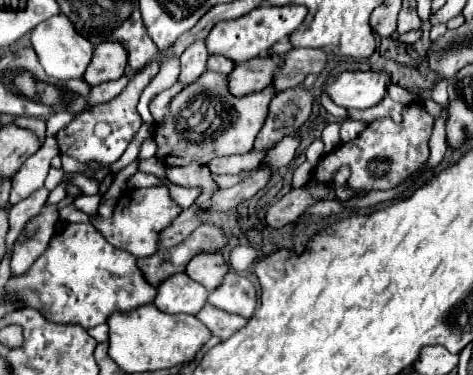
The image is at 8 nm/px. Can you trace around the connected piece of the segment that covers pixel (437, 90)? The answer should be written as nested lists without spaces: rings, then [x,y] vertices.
[[[439,80],[439,84],[431,92],[431,98],[441,106],[447,104],[447,80]]]

